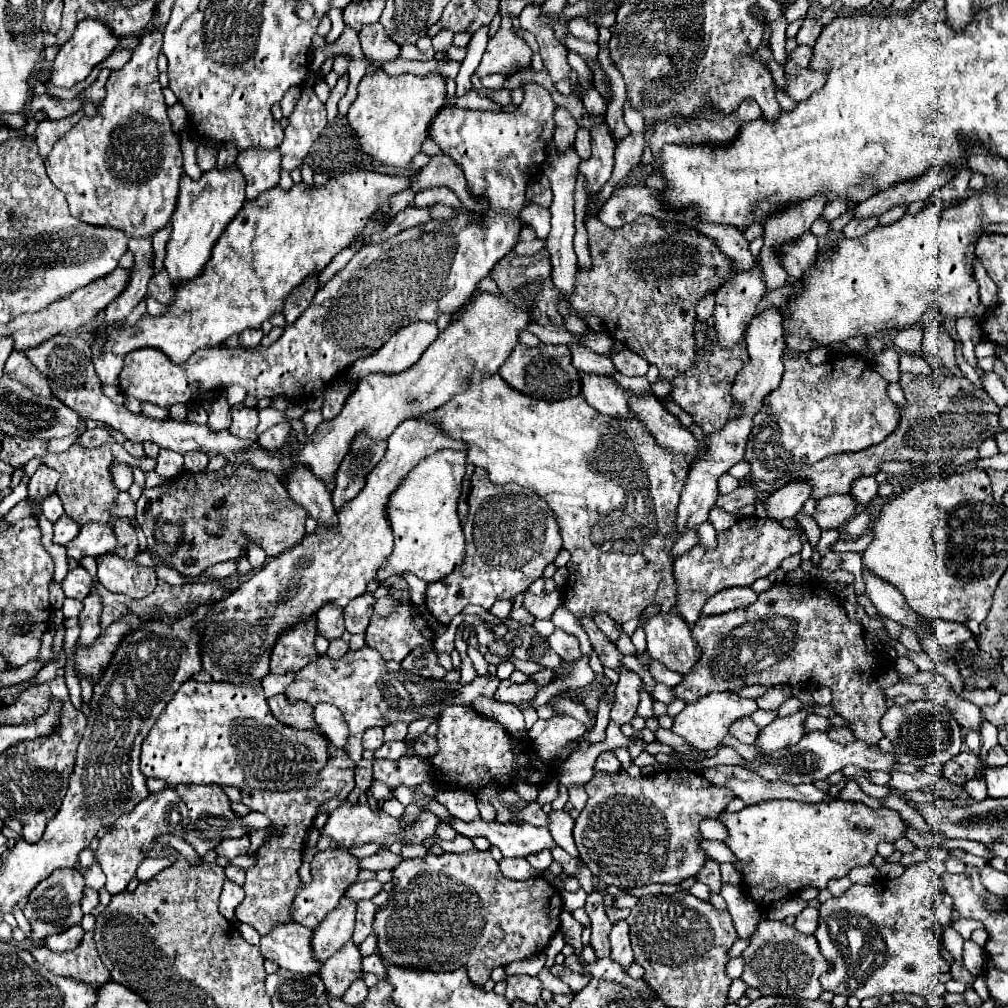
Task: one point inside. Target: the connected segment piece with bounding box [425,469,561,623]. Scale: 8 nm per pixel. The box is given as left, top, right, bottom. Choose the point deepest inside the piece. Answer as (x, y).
(512, 536)

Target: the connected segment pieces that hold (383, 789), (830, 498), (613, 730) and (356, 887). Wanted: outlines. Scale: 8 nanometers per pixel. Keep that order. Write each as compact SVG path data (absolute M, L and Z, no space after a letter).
M371 783L371 793L377 801L387 801L387 799L393 799L393 791L387 787L387 785L379 785L379 783Z
M827 495L817 501L811 517L817 521L819 529L837 529L855 511L855 505L857 503L849 495Z
M609 723L607 725L607 737L605 737L605 741L601 743L601 747L603 747L603 751L607 751L607 749L615 749L615 747L629 747L631 745L631 739L629 737L625 737L623 733L621 733L620 726L617 723Z
M377 879L373 881L365 881L365 883L353 883L349 889L347 889L347 895L349 899L353 901L361 901L361 899L373 899L379 891L383 889L383 883L379 883Z

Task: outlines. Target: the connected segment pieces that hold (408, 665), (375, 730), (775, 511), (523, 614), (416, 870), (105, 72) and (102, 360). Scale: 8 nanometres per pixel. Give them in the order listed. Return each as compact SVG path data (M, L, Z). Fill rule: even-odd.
M417 649L413 655L407 655L407 659L401 661L401 667L421 675L421 677L429 677L429 679L443 679L445 677L445 669L441 669L441 665L435 659L435 653L425 651L425 649Z
M371 727L363 735L363 749L379 749L383 745L383 727Z
M789 483L789 487L781 487L781 491L769 495L765 503L767 517L773 521L783 521L787 517L791 519L797 511L801 511L807 499L809 499L807 483Z
M519 607L519 609L511 611L507 619L515 621L515 623L521 623L521 625L533 625L533 621L535 621L535 617L533 617L527 609L523 609L523 607Z
M471 849L465 853L429 853L419 859L405 859L393 869L393 889L375 915L373 931L379 935L377 949L383 961L427 971L455 971L465 967L471 983L483 987L495 967L539 955L559 931L561 911L563 899L553 885L543 877L527 881L505 879L499 871L499 863L489 851Z
M101 69L101 73L99 73L97 81L95 81L91 87L87 87L81 95L83 95L83 97L89 97L95 105L97 105L97 103L101 103L101 99L105 97L105 81L107 81L107 79L109 79L109 75L111 75L109 71L111 71L111 69Z
M113 353L95 355L95 371L105 385L117 385L117 375L121 371L121 361L123 361L123 357L117 357Z

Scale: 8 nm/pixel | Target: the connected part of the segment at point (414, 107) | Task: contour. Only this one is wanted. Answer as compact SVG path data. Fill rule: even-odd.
M375 71L361 79L357 87L357 99L347 113L347 121L367 155L385 165L407 167L421 151L423 141L427 141L429 123L441 111L445 99L445 79L439 73L429 73L425 77L403 73L391 77L383 71Z

